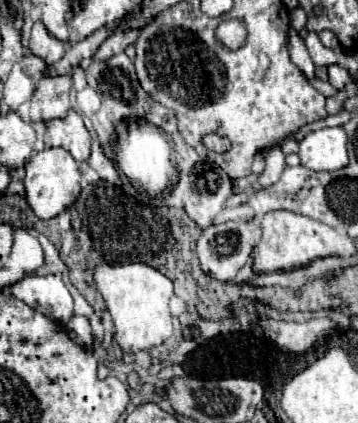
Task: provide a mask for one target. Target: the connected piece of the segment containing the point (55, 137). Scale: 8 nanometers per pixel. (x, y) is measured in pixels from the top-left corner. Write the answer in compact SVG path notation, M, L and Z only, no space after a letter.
M74 110L66 118L58 118L46 124L46 146L60 146L68 150L76 162L84 162L90 156L90 134L82 122L82 116Z

